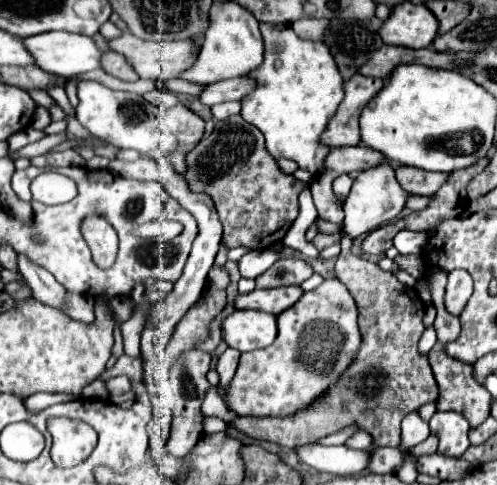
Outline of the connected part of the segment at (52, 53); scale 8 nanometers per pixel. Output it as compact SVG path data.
M46 32L46 34L26 38L26 48L30 48L30 54L34 54L38 66L44 72L72 78L72 76L86 74L92 70L102 70L102 50L98 48L98 44L90 36L84 36L84 34Z

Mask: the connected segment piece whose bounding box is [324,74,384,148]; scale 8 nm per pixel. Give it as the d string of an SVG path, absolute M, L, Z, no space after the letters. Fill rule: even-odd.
M362 74L346 80L344 84L346 96L334 120L328 124L326 136L324 136L330 148L360 144L360 126L358 126L360 112L382 88L384 88L384 80L362 76Z

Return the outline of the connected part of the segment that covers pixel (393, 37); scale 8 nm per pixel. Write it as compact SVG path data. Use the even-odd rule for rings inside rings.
M402 2L394 6L390 18L382 24L380 36L386 44L406 48L428 48L438 34L438 20L424 4Z

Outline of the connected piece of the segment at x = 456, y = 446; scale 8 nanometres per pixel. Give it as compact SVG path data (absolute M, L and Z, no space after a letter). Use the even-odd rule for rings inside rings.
M436 412L428 422L432 434L440 440L440 454L442 456L460 456L470 446L468 440L468 422L458 412Z

